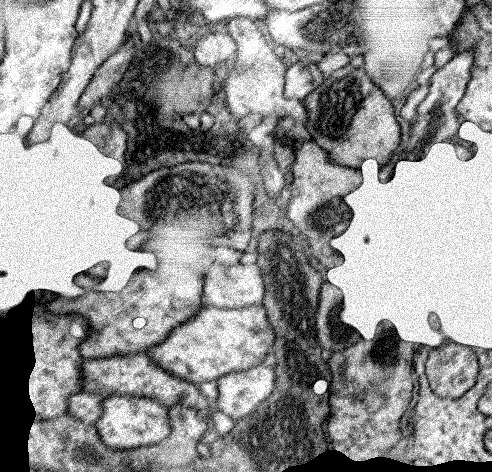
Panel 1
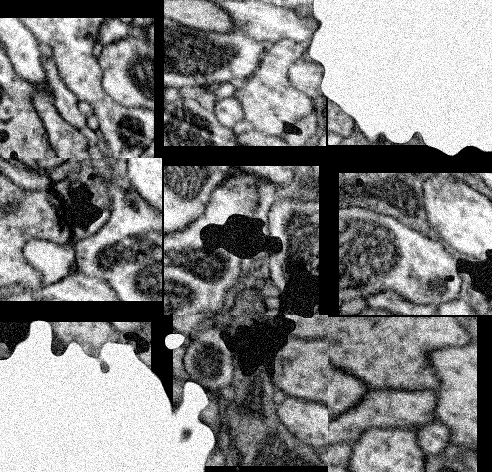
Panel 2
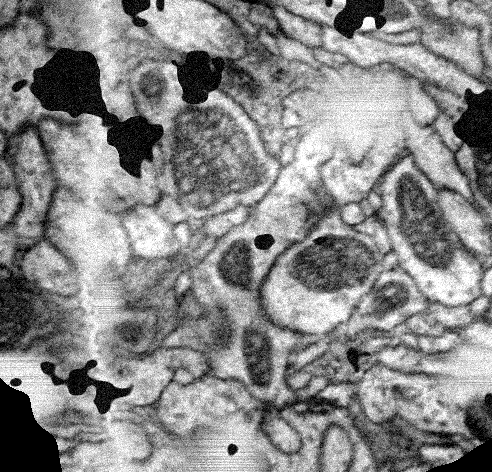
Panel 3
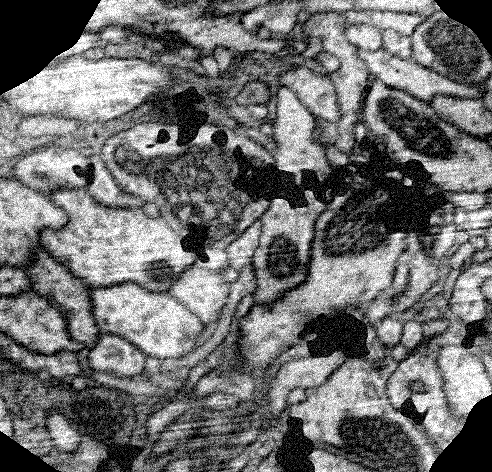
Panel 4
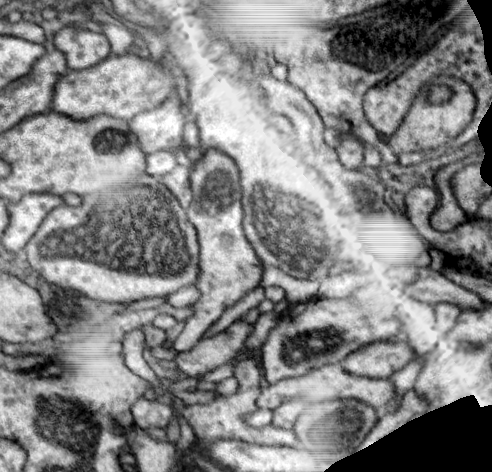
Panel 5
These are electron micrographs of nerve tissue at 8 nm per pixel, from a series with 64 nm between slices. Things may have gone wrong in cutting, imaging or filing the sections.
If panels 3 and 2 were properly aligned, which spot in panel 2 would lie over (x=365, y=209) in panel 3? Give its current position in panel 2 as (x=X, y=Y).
(x=227, y=100)

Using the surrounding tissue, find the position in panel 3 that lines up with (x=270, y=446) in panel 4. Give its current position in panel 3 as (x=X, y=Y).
(x=125, y=411)

